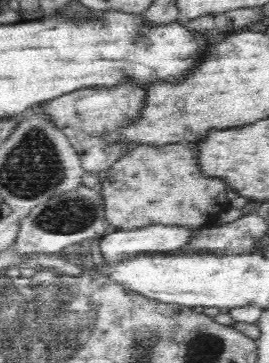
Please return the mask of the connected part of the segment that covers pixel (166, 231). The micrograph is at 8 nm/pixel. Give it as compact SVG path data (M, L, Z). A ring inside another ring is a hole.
M151 224L132 230L117 229L104 235L99 246L104 260L119 261L138 255L171 254L187 244L194 229L176 225Z

